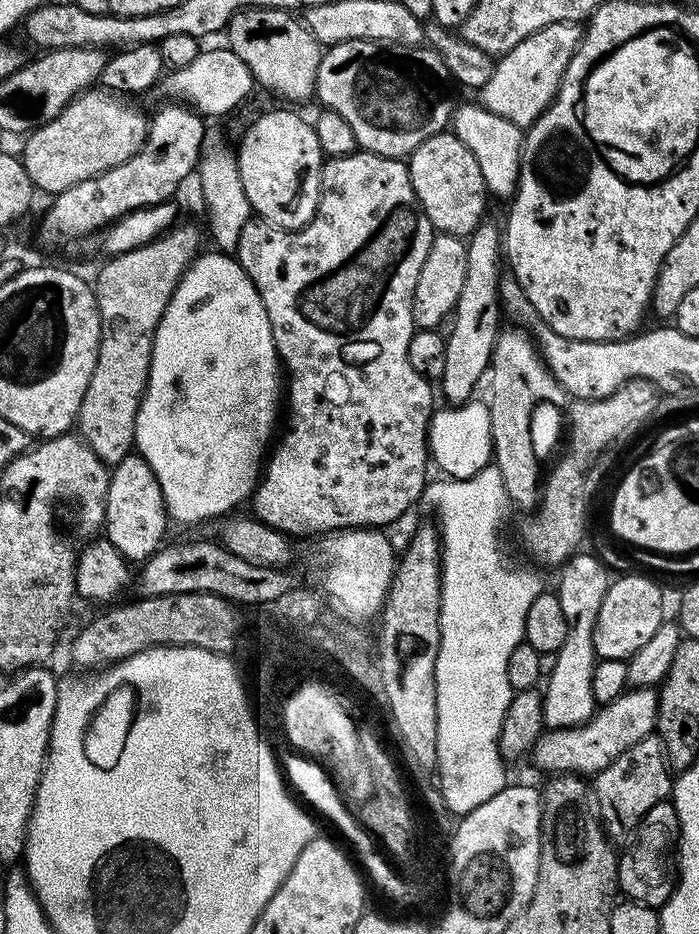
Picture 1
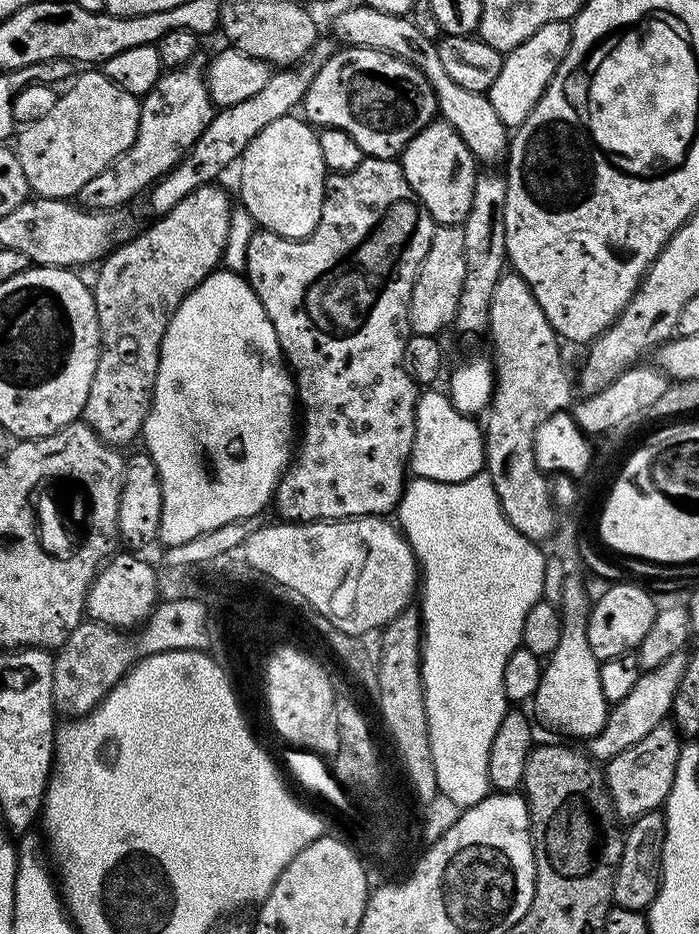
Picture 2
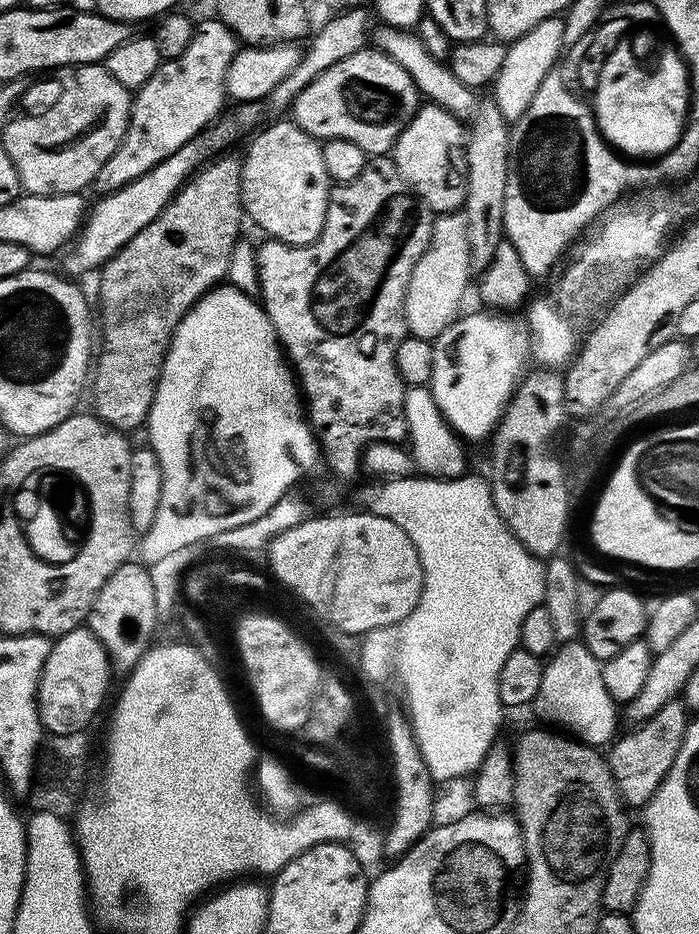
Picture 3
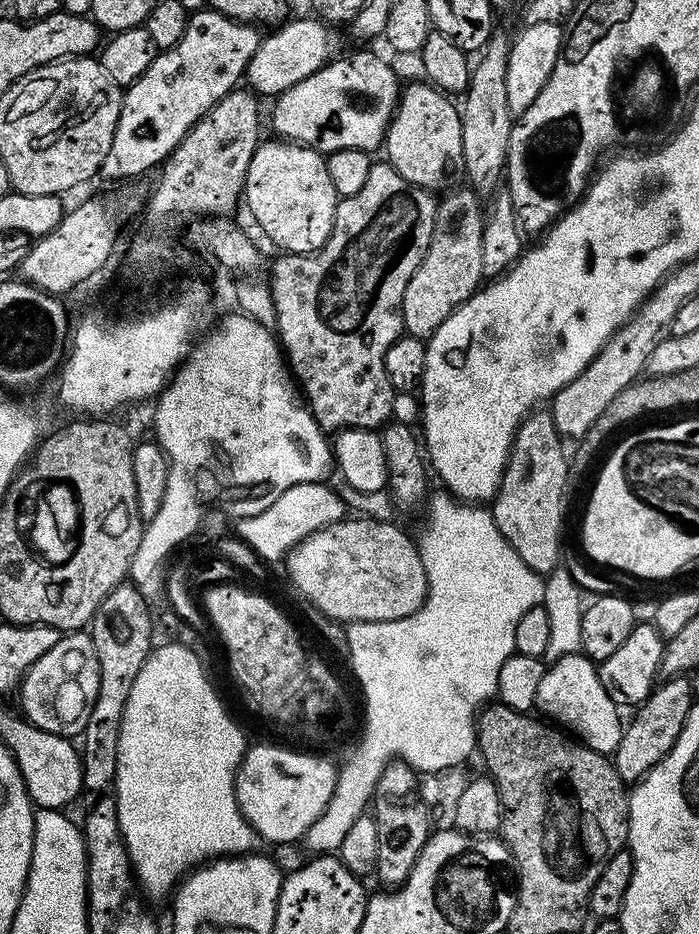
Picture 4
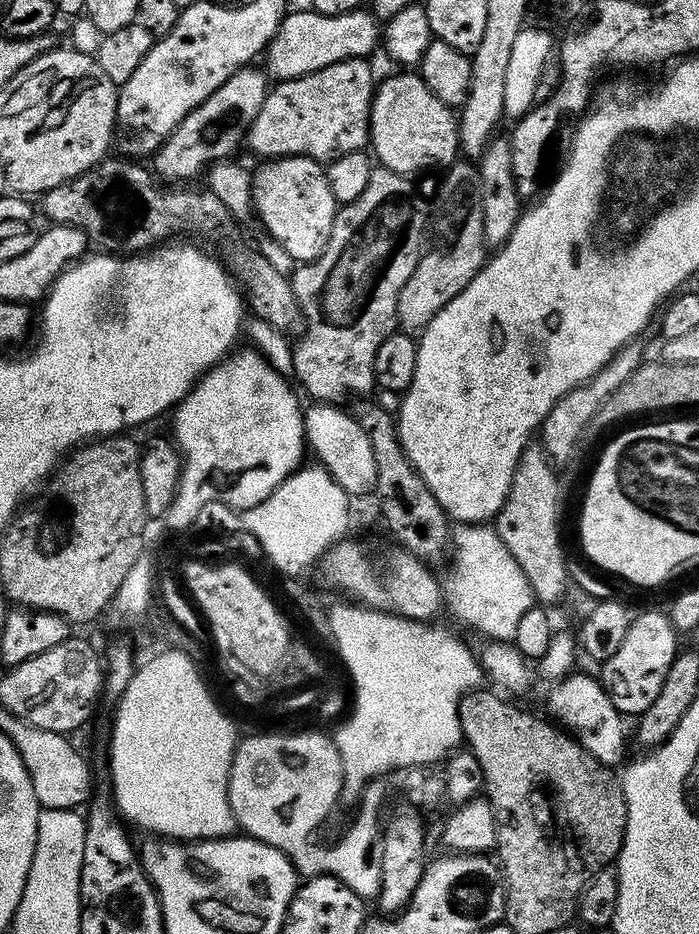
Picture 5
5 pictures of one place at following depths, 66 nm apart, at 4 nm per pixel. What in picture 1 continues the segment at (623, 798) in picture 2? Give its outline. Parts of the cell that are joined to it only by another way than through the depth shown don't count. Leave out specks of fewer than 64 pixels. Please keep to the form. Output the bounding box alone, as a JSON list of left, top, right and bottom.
[594,734,674,845]

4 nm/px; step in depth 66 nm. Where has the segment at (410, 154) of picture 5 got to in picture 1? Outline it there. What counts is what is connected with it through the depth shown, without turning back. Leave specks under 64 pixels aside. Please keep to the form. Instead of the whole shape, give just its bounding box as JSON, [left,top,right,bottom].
[406,130,490,238]

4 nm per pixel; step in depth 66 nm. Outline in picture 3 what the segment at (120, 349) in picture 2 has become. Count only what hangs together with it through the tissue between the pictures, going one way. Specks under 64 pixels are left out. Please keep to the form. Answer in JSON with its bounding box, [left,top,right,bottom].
[90,154,245,430]

